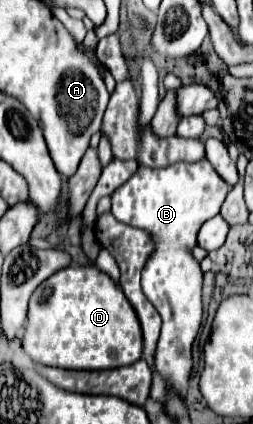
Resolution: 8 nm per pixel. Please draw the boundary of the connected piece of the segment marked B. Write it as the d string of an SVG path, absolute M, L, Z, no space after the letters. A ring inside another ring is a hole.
M207 159L187 163L179 161L173 163L165 169L149 169L149 167L139 167L137 173L117 187L111 193L111 213L115 215L117 221L123 221L131 227L139 227L151 235L153 251L143 267L141 273L141 287L145 297L153 303L153 307L159 311L163 325L161 325L161 335L157 341L155 349L155 371L163 377L167 387L175 391L175 395L185 395L187 385L189 385L189 375L193 369L193 341L201 329L201 319L203 319L203 303L201 303L201 287L203 287L203 271L195 257L191 255L195 243L197 243L197 233L201 225L211 219L213 215L219 213L221 203L227 195L231 185L225 185L223 179L213 173L213 167L207 163Z

